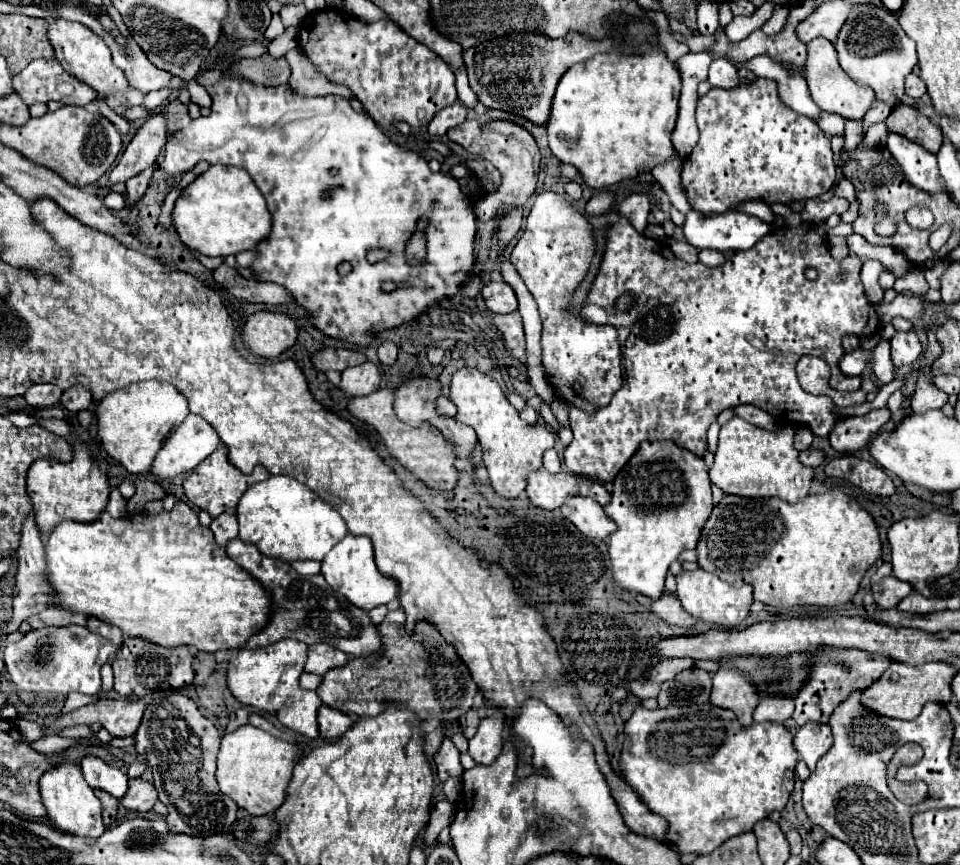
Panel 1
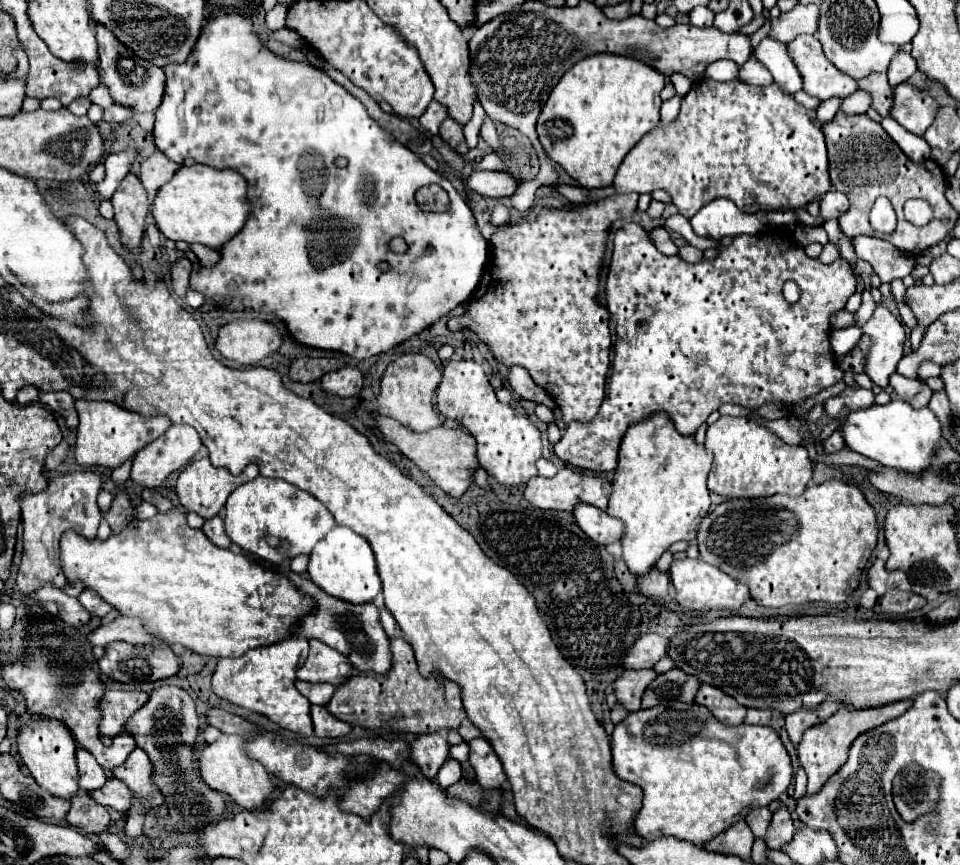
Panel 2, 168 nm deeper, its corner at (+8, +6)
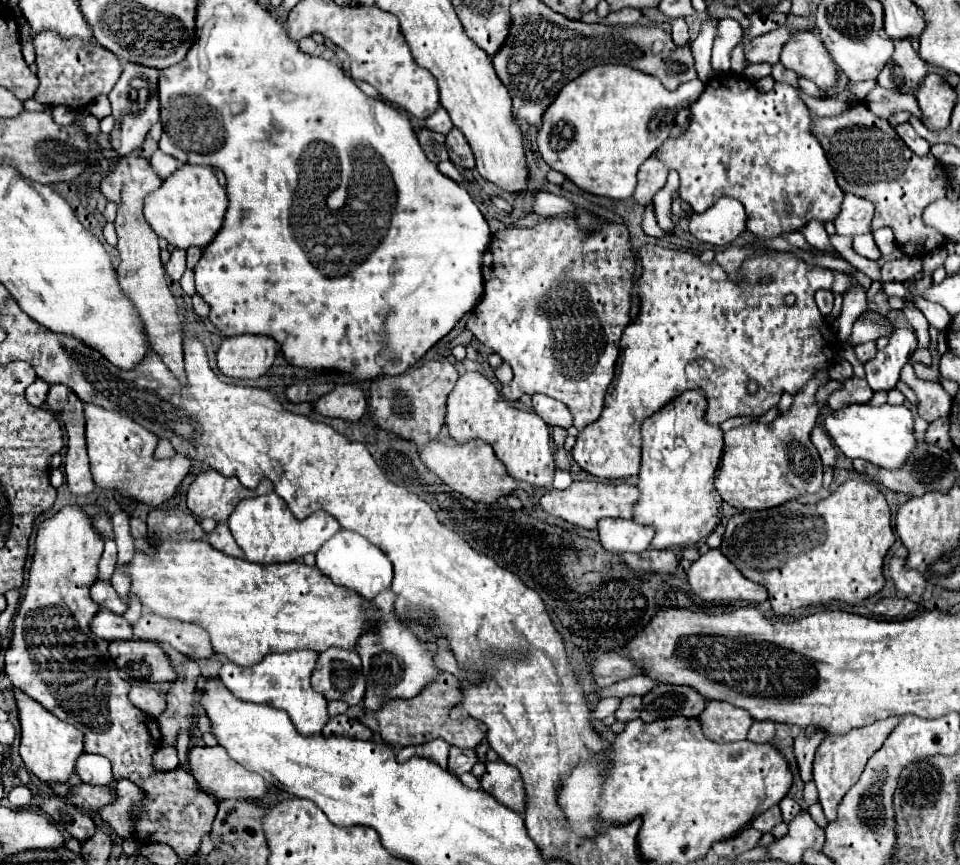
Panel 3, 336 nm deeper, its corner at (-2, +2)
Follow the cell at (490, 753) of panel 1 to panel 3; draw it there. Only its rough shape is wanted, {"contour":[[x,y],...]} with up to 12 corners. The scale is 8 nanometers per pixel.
{"contour":[[487,763],[481,789],[511,811],[525,813],[525,789],[515,767]]}

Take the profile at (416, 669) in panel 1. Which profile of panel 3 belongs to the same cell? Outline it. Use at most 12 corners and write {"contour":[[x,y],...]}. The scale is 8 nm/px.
{"contour":[[443,671],[415,699],[359,721],[399,747],[443,739],[475,749],[487,727],[453,721],[459,679]]}

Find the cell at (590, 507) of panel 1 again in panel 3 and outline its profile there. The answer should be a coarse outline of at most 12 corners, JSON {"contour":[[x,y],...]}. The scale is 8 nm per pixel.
{"contour":[[629,519],[599,521],[601,545],[611,553],[649,549],[653,527]]}

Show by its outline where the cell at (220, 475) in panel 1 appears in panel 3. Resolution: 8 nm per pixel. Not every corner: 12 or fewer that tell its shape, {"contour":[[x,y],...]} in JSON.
{"contour":[[211,469],[187,491],[197,519],[225,521],[241,499],[267,495],[263,479],[249,491],[235,477]]}

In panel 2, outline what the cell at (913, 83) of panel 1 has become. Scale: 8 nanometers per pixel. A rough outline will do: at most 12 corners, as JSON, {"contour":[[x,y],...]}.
{"contour":[[899,51],[889,65],[889,85],[905,83],[917,71],[915,59]]}

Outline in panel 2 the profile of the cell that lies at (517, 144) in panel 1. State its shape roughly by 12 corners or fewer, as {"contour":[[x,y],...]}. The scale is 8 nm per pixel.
{"contour":[[447,117],[439,127],[441,139],[457,153],[467,153],[467,141],[455,119]]}

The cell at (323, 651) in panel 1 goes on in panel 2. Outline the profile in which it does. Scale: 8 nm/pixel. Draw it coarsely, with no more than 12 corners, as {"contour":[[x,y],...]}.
{"contour":[[311,639],[297,679],[339,685],[357,673],[343,653]]}

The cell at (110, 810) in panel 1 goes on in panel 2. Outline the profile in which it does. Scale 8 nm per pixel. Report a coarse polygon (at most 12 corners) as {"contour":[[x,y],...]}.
{"contour":[[79,789],[65,817],[87,833],[109,827],[109,811]]}

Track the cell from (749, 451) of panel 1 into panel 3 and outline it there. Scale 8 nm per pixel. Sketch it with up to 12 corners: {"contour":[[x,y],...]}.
{"contour":[[811,383],[725,433],[715,487],[741,511],[821,489]]}

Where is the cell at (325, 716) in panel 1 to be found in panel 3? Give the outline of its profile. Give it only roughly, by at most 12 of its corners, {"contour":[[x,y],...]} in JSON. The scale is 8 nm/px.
{"contour":[[335,715],[323,727],[323,735],[371,739],[373,733],[351,719]]}

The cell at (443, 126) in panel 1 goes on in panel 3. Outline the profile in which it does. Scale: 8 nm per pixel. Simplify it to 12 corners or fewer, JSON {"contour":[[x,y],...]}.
{"contour":[[439,107],[429,119],[425,129],[447,135],[453,129],[443,107]]}

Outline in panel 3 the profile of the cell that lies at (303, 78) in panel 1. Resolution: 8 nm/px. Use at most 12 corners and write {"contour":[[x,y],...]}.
{"contour":[[427,129],[417,131],[429,161],[441,163],[447,157],[445,135]]}

